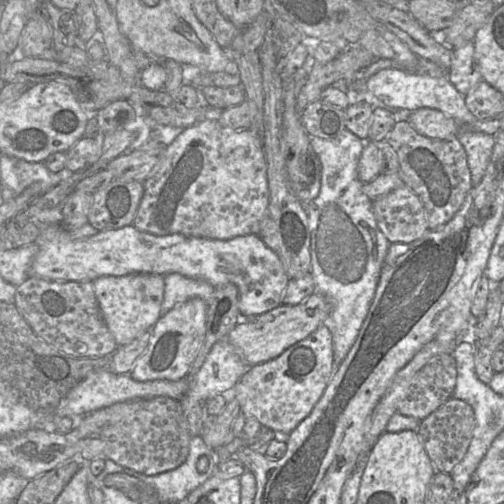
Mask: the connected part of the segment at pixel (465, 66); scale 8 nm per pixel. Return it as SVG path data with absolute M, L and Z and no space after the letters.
M468 42L459 48L451 50L452 61L447 78L463 96L467 95L483 80L478 66L474 44Z

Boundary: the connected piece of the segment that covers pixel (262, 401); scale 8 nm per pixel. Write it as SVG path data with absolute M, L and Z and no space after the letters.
M321 324L278 357L251 366L234 388L221 394L227 402L236 399L241 412L255 418L262 426L290 434L311 413L336 369L333 336L328 326Z

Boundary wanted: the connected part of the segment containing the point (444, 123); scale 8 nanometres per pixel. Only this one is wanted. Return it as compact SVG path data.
M421 108L412 111L410 125L421 135L431 139L445 140L458 137L461 126L439 110Z

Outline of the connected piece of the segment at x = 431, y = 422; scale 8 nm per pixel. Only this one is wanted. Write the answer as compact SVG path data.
M449 398L440 408L422 419L417 433L436 472L451 473L463 459L470 445L475 427L474 410L461 399Z

